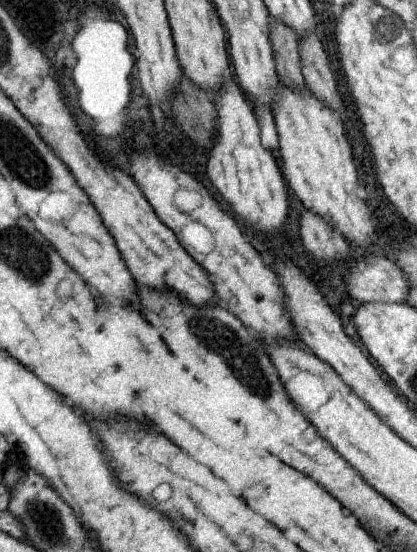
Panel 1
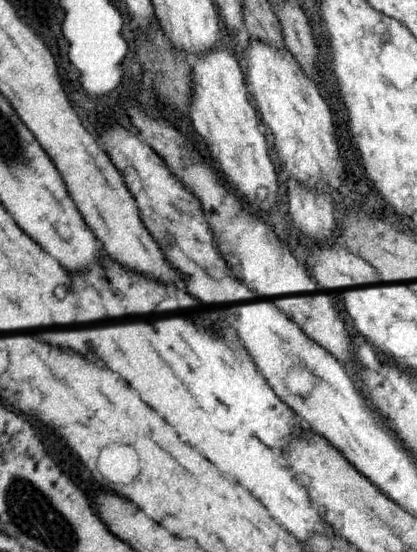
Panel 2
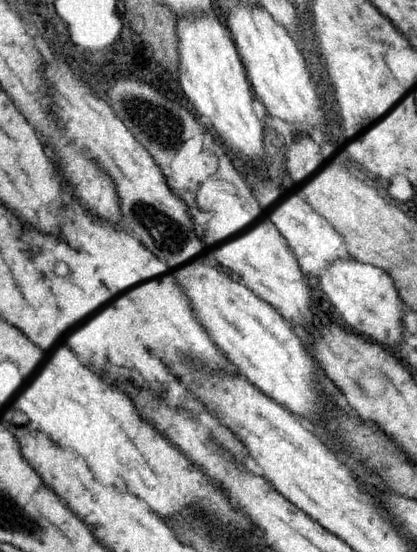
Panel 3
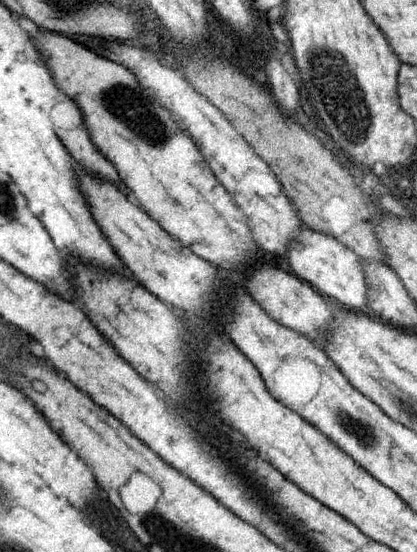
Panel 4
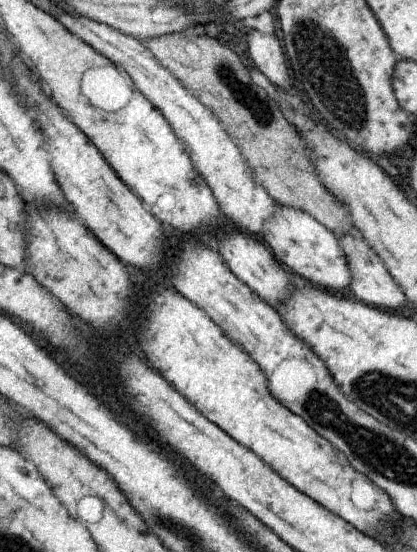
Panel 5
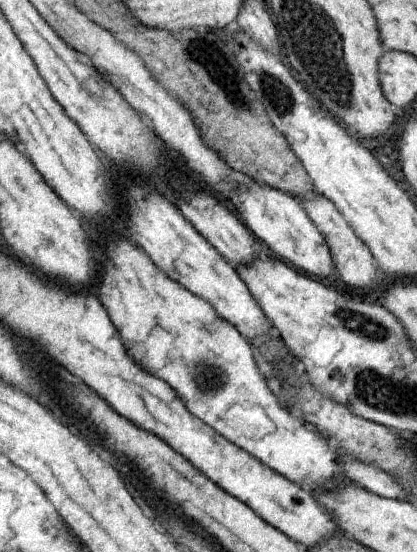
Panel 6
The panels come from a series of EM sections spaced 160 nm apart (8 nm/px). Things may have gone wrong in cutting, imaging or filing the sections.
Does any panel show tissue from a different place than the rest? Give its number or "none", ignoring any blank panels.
none

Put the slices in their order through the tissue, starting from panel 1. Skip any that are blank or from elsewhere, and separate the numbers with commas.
1, 2, 3, 4, 5, 6

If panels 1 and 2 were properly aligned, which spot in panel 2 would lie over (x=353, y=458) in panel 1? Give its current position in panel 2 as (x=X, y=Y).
(x=352, y=450)

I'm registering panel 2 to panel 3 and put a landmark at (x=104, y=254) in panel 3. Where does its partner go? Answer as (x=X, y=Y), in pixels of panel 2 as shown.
(x=99, y=257)

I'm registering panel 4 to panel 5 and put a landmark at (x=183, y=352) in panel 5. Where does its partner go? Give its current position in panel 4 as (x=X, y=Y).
(x=182, y=351)

